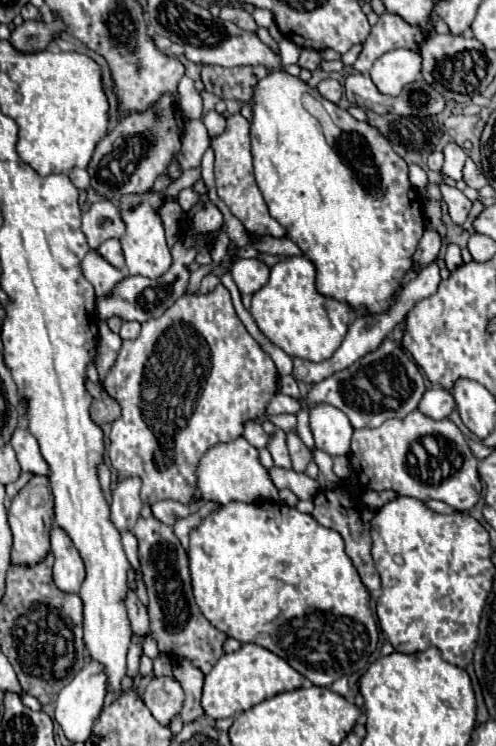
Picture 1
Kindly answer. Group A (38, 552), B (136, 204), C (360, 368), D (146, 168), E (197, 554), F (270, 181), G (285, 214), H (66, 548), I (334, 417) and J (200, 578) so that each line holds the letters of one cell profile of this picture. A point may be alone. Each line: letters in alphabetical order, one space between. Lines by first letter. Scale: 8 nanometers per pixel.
A
B
C
D
E J
F G
H
I

